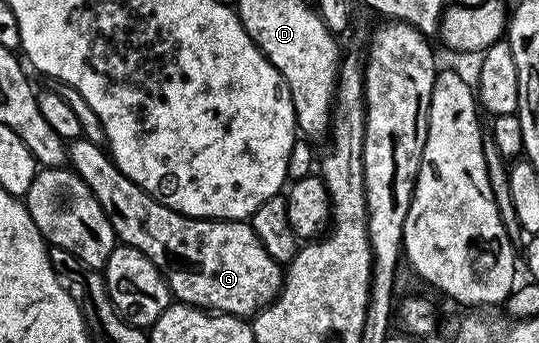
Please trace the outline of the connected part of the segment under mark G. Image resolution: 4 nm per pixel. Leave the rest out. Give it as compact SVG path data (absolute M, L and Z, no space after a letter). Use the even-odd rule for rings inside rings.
M78 138L68 145L67 160L72 171L95 194L99 206L107 214L118 241L139 249L161 272L162 278L169 281L169 291L174 301L182 304L194 304L215 312L225 312L228 316L252 317L270 304L281 291L283 268L273 261L271 254L263 250L263 242L255 230L244 220L195 220L184 216L161 204L154 196L147 194L131 178L127 178L113 163L108 151L102 145L93 144L84 138Z

